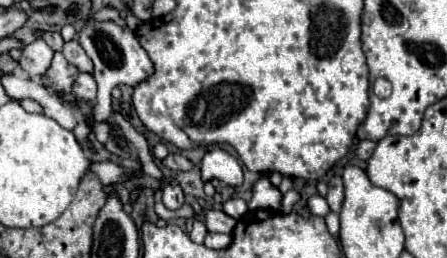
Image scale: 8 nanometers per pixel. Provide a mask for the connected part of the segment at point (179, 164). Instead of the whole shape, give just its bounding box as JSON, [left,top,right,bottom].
[163,154,193,172]

